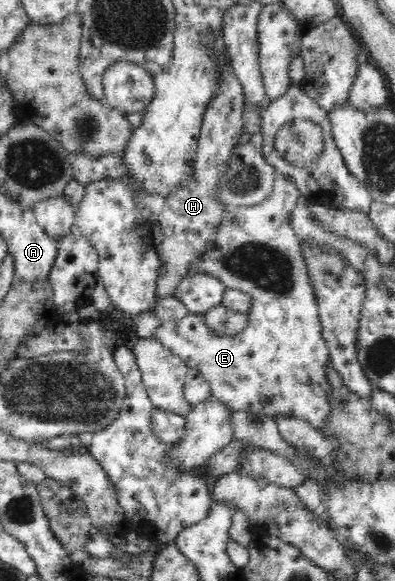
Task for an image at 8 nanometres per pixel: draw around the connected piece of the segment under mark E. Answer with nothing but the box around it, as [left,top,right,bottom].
[155,175,333,431]

